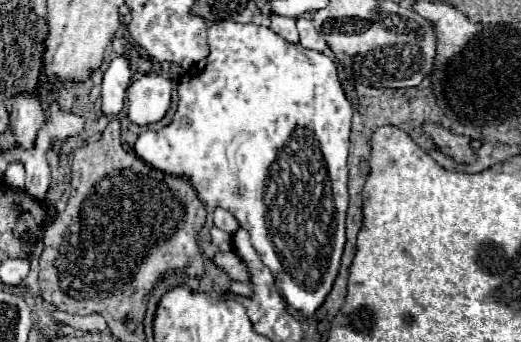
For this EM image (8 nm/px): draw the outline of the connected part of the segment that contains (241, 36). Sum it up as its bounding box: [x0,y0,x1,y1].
[133,21,351,317]

